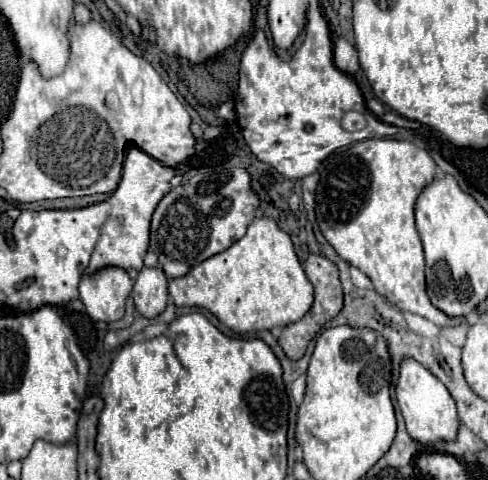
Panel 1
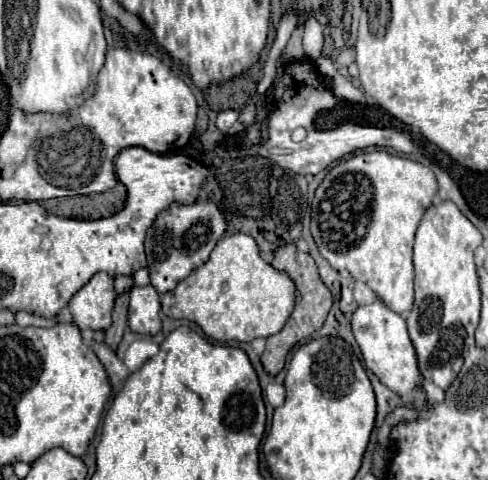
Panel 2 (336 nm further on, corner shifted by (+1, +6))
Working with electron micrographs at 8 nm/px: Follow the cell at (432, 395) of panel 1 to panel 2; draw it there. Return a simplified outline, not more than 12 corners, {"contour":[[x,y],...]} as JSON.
{"contour":[[358,306],[352,332],[366,368],[396,394],[422,392],[406,320]]}

